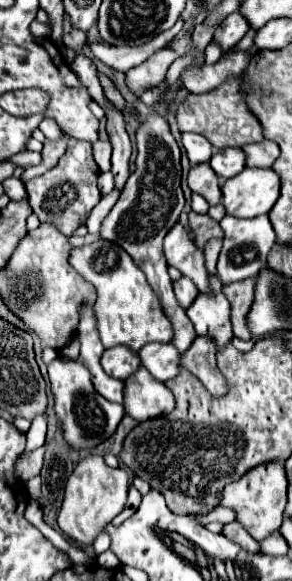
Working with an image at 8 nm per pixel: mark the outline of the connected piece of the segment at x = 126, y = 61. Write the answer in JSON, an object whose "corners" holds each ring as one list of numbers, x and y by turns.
{"corners":[[179,18,177,23,175,23,169,31,157,35,157,39,153,39,153,41,141,45,141,47,113,47,113,45,109,47,107,43,99,41,99,43,93,43,89,49,91,49,93,57,97,57,99,61,103,61,107,67,125,73,125,71,129,71,131,67,141,65,141,63,143,63,147,57,151,57,155,51,167,47,167,45,175,39,175,35,182,30,183,25,184,21]]}

